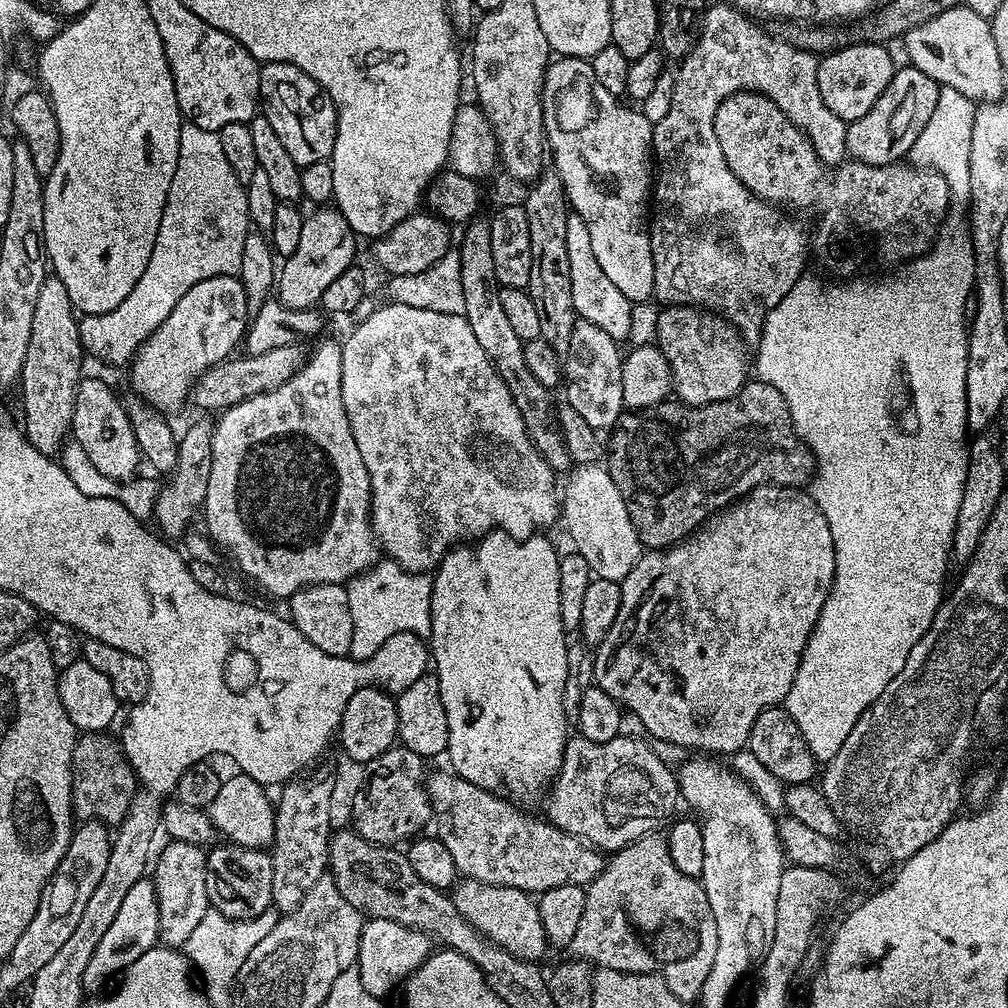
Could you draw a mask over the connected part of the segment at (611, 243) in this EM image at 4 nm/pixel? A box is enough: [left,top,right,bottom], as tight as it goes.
[540,56,654,302]

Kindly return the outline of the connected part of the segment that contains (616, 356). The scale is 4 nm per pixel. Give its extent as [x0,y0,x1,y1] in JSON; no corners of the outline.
[562,319,625,430]

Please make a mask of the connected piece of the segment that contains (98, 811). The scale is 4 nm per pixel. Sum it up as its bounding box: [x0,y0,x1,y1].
[72,731,138,826]

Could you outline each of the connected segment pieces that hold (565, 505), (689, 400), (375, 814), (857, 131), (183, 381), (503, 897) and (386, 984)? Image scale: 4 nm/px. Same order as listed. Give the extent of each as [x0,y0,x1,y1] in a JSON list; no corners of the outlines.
[[562,464,642,580],[655,306,750,404],[351,746,432,846],[846,66,941,164],[130,276,250,414],[450,878,550,961],[356,917,434,999]]

